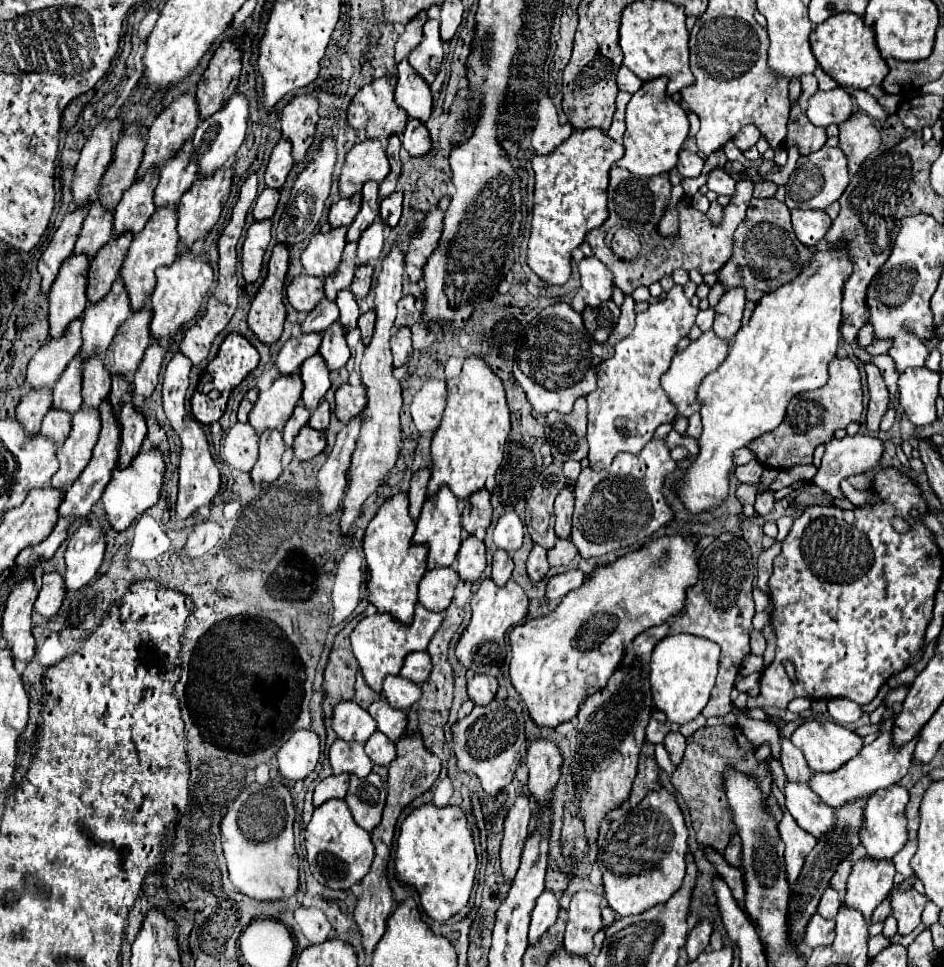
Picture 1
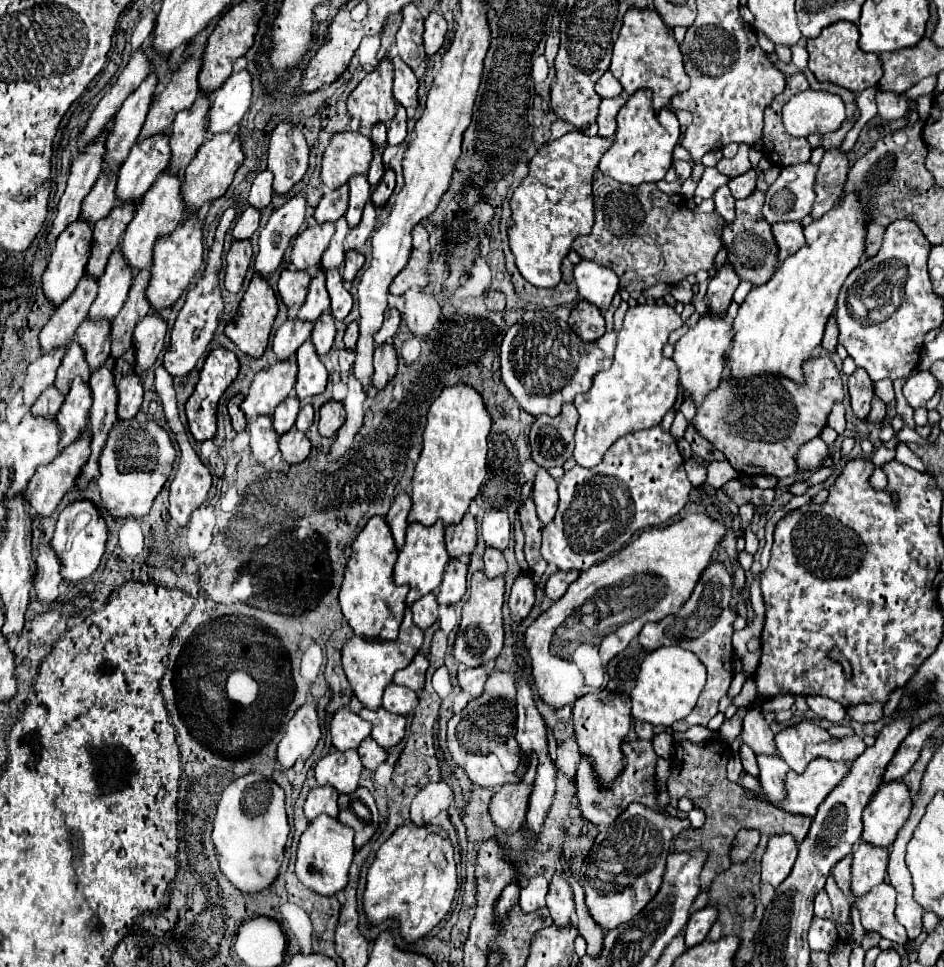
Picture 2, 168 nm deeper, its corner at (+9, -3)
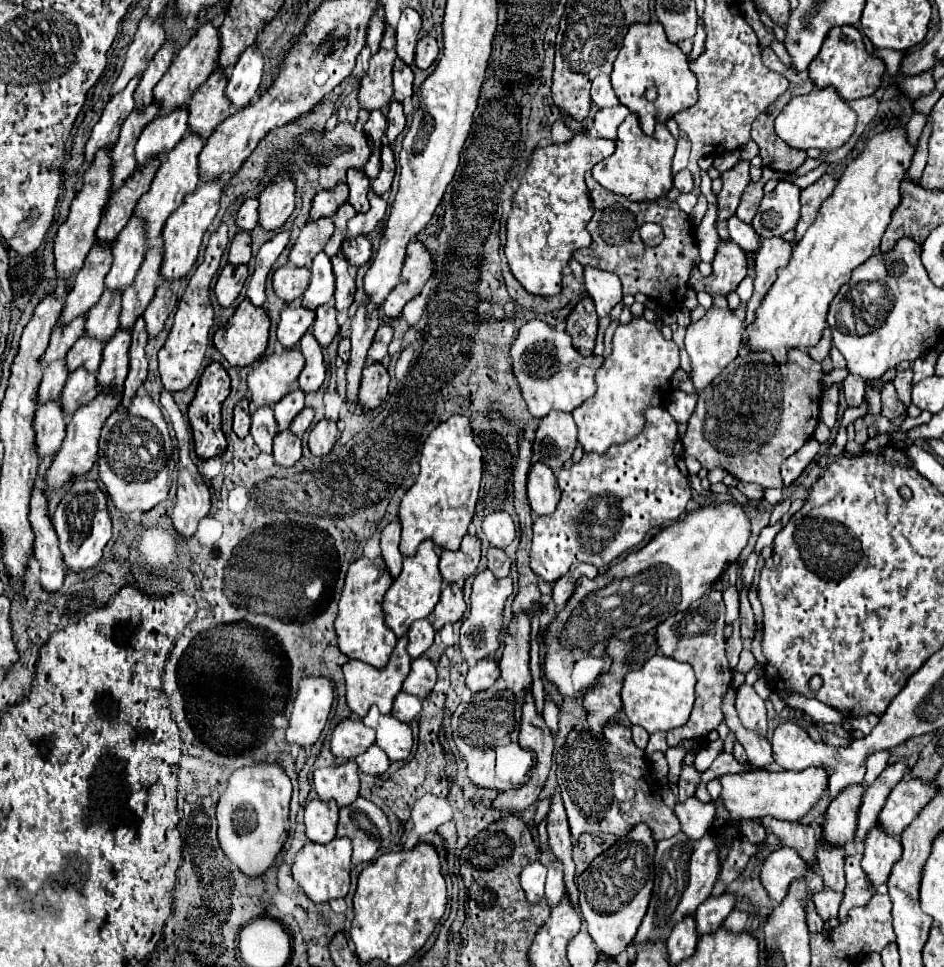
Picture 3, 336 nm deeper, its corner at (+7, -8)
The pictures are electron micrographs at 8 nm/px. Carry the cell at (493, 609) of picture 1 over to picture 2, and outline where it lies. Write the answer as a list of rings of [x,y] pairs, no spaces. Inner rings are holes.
[[[482,570],[472,574],[470,580],[470,598],[466,600],[462,608],[462,622],[456,634],[456,642],[452,648],[454,658],[466,666],[466,668],[478,668],[486,666],[488,662],[496,660],[502,644],[504,644],[504,616],[502,616],[502,606],[504,606],[504,578],[486,578]]]

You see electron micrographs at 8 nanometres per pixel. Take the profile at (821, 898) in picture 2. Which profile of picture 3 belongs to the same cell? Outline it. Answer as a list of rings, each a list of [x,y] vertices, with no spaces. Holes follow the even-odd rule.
[[[832,889],[820,891],[820,893],[814,897],[818,915],[820,915],[824,921],[826,921],[826,919],[832,919],[832,917],[838,917],[838,909],[840,909],[842,899],[844,899],[844,895],[842,895],[842,893],[836,893],[836,891],[832,891]]]

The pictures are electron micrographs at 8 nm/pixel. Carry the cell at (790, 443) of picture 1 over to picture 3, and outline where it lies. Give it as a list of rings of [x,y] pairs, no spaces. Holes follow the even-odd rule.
[[[802,349],[788,351],[784,363],[776,363],[768,351],[748,351],[738,355],[724,371],[700,391],[698,405],[688,421],[688,431],[682,437],[684,455],[692,455],[708,471],[722,467],[738,481],[758,483],[762,487],[784,487],[780,479],[780,465],[784,459],[794,455],[814,433],[820,413],[820,363]]]

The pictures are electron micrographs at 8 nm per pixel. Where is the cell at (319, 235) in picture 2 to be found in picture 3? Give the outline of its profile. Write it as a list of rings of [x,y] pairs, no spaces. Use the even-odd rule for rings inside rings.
[[[324,217],[318,221],[308,221],[302,227],[302,231],[290,251],[290,263],[294,267],[310,269],[312,259],[316,257],[316,253],[320,253],[324,249],[326,241],[330,239],[332,233],[334,233],[334,223],[330,217]]]

